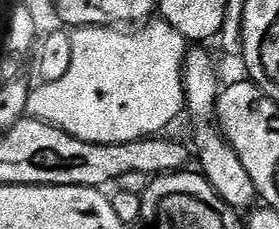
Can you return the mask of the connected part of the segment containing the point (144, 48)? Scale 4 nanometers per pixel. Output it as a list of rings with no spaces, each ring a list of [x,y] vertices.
[[[165,21],[147,22],[145,25],[139,26],[129,35],[129,30],[115,29],[114,27],[79,27],[70,31],[70,40],[72,41],[72,65],[68,68],[68,73],[64,73],[64,77],[60,77],[60,81],[52,81],[51,83],[39,82],[37,86],[31,90],[28,97],[28,105],[26,106],[26,115],[32,119],[39,119],[45,123],[56,125],[60,129],[64,129],[64,133],[68,133],[72,137],[80,137],[80,141],[88,141],[89,143],[131,143],[137,139],[148,139],[157,136],[178,114],[183,114],[186,105],[186,91],[182,87],[182,73],[184,68],[184,60],[188,50],[188,40],[184,38],[176,29],[172,29],[172,25]]]

